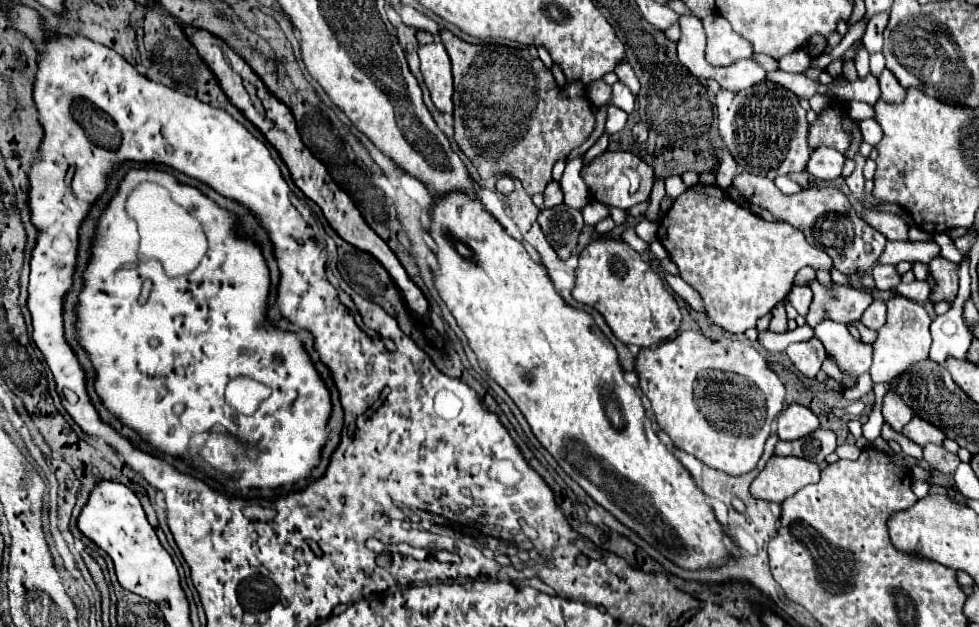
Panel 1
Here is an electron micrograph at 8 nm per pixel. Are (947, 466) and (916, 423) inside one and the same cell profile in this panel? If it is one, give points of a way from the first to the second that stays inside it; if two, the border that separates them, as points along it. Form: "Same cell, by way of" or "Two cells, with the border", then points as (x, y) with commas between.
Two cells, with the border (922, 447), (929, 445), (930, 443), (942, 445)

